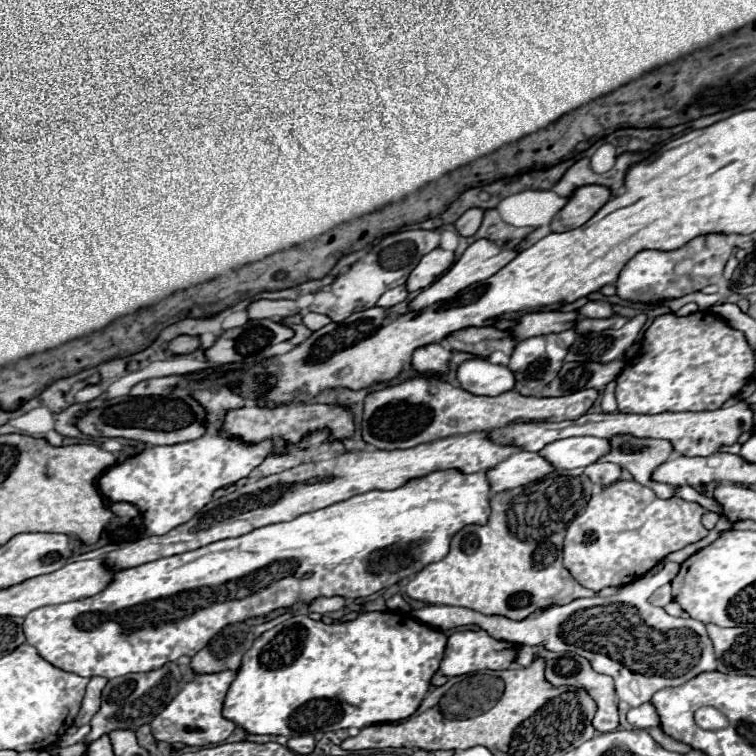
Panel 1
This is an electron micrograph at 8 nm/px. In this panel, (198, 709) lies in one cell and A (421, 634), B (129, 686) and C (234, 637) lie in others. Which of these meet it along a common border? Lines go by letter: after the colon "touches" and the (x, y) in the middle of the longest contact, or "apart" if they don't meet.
A: touches (223, 702)
B: touches (166, 705)
C: touches (216, 672)

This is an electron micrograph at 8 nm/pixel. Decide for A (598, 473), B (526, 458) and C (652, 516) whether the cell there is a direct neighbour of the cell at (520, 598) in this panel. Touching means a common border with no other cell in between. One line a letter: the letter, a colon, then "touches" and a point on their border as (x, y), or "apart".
A: touches (589, 479)
B: touches (525, 484)
C: touches (564, 565)

